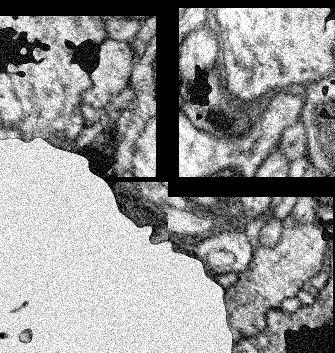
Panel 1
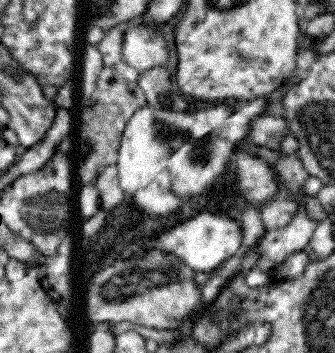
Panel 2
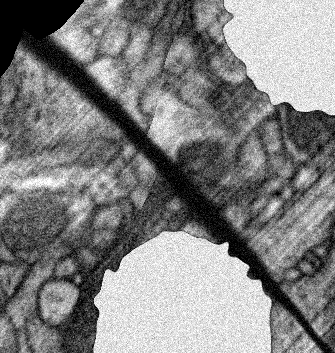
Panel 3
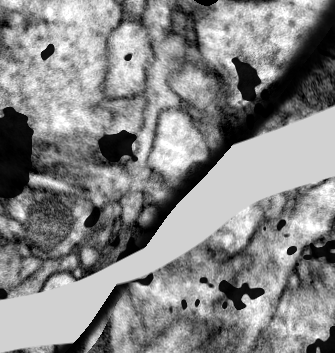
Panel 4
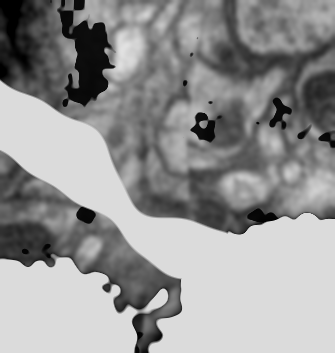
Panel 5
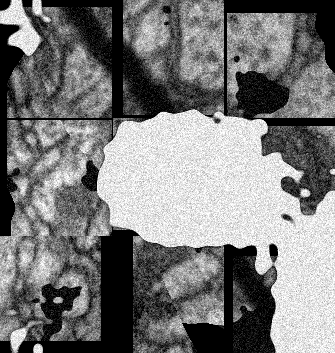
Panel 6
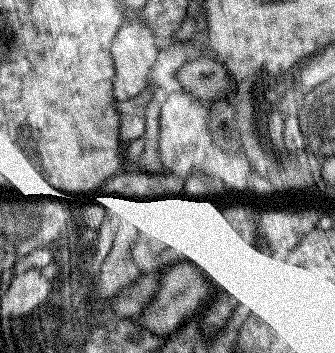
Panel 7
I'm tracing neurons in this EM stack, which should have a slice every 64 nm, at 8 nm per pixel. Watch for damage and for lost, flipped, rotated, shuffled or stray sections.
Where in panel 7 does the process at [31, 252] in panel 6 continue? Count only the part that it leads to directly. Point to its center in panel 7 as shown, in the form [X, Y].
[1, 262]

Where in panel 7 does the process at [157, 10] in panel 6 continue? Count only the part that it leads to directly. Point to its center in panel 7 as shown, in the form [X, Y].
[208, 80]

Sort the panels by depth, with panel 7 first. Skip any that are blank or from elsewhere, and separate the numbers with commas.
7, 4, 3, 1, 5, 2, 6

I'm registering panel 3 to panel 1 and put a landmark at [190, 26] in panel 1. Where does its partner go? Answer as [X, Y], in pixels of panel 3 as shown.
[149, 66]

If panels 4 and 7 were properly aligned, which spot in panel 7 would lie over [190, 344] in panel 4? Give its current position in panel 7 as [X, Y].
[187, 293]

